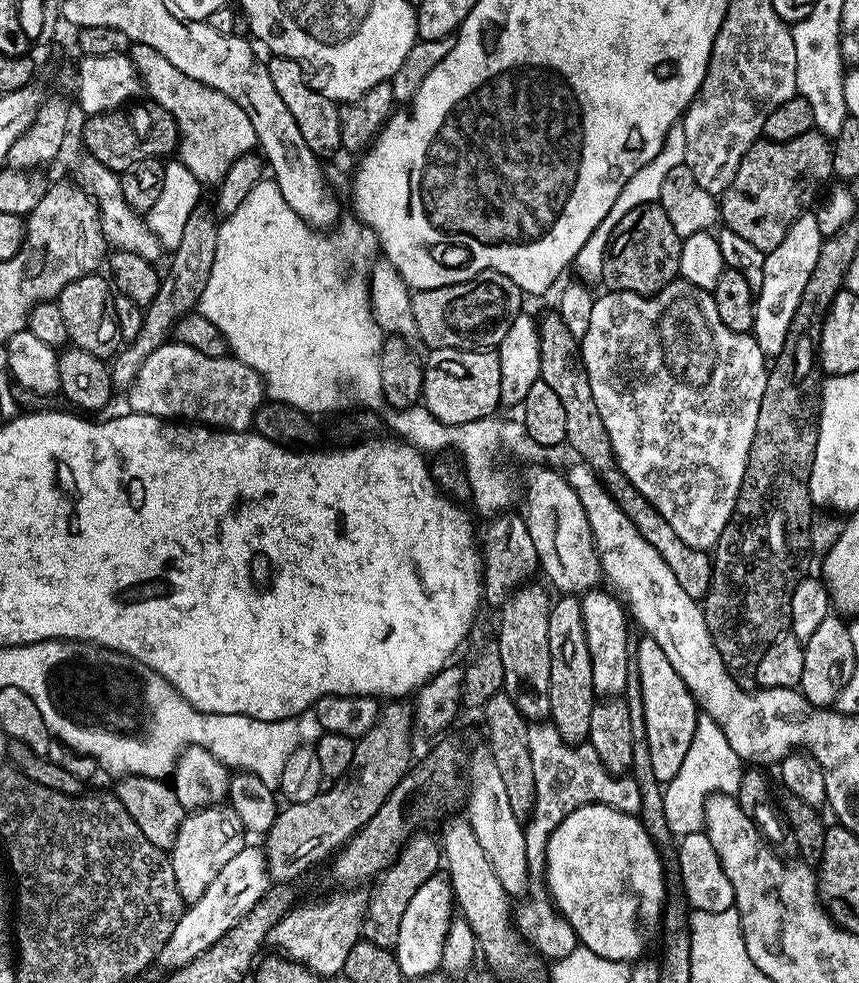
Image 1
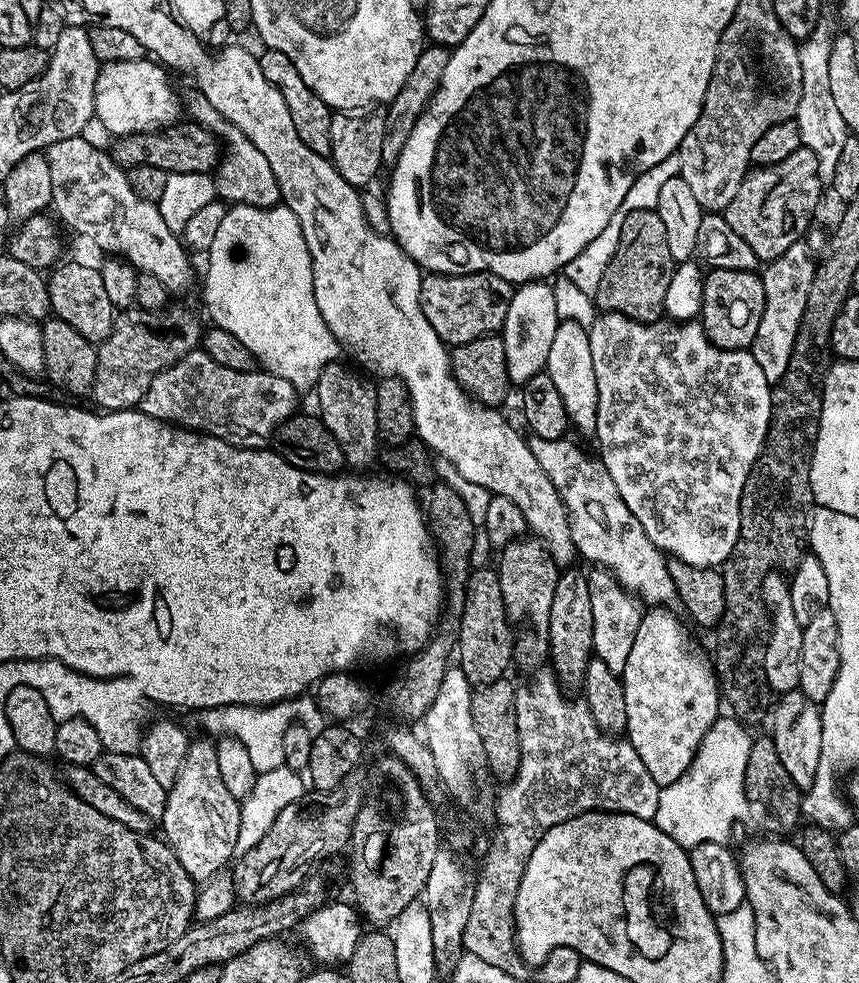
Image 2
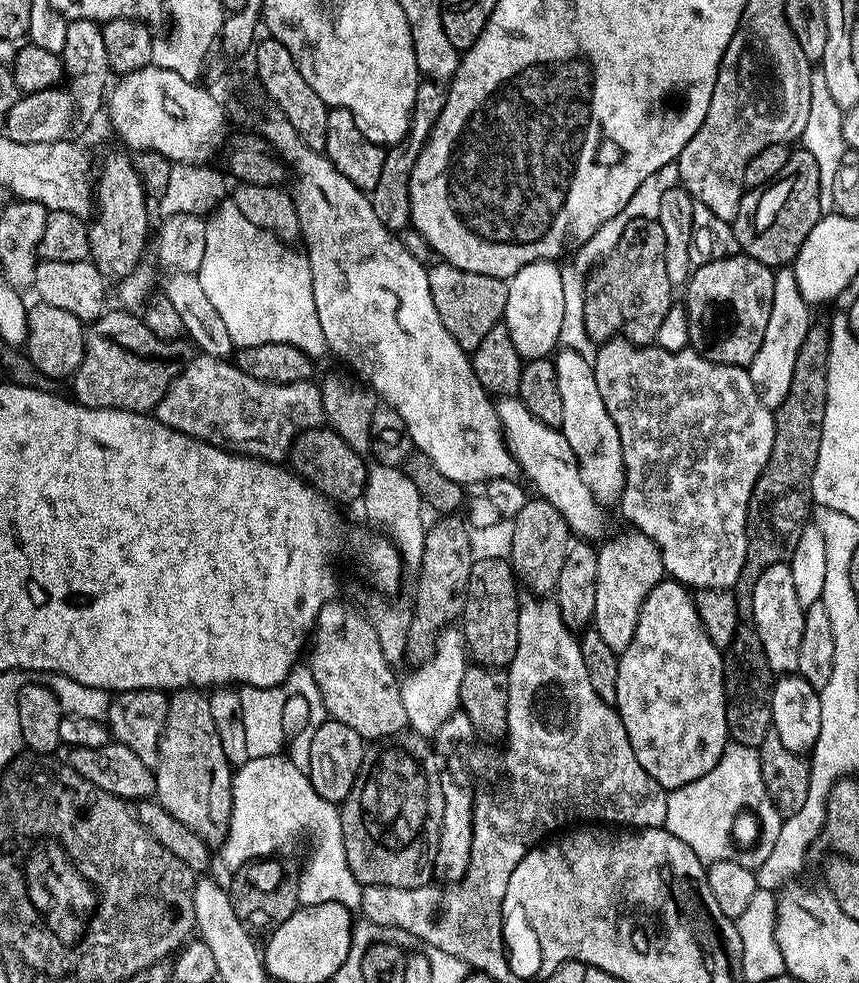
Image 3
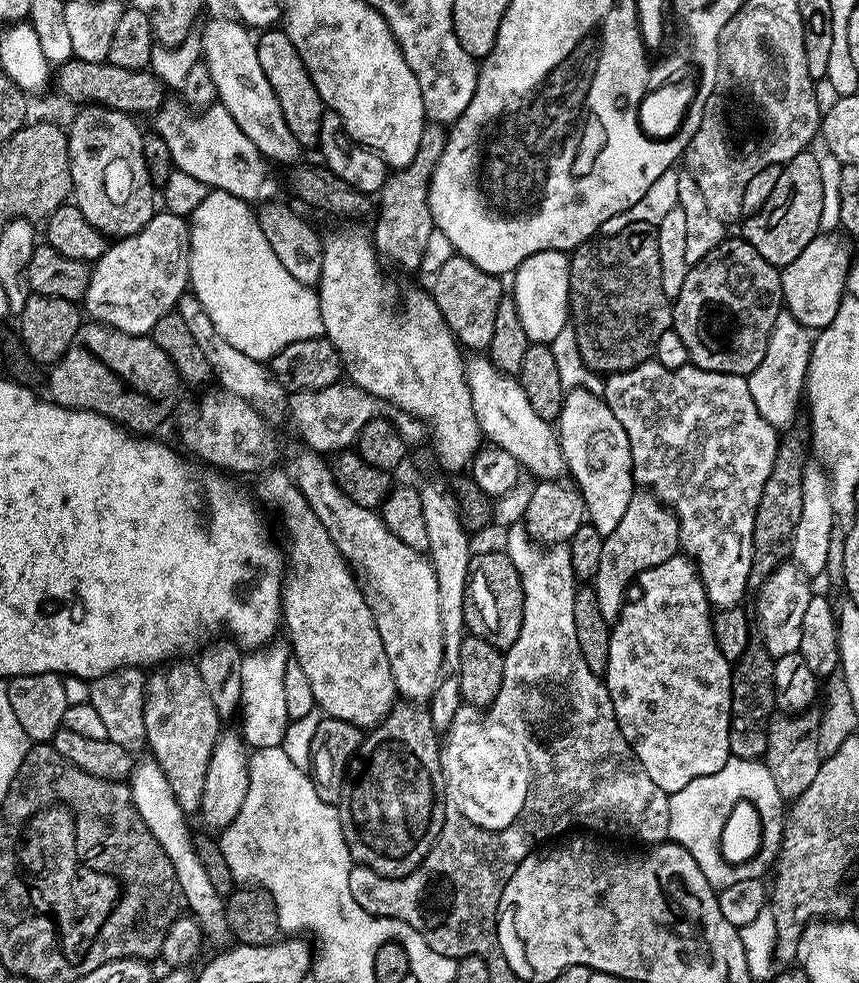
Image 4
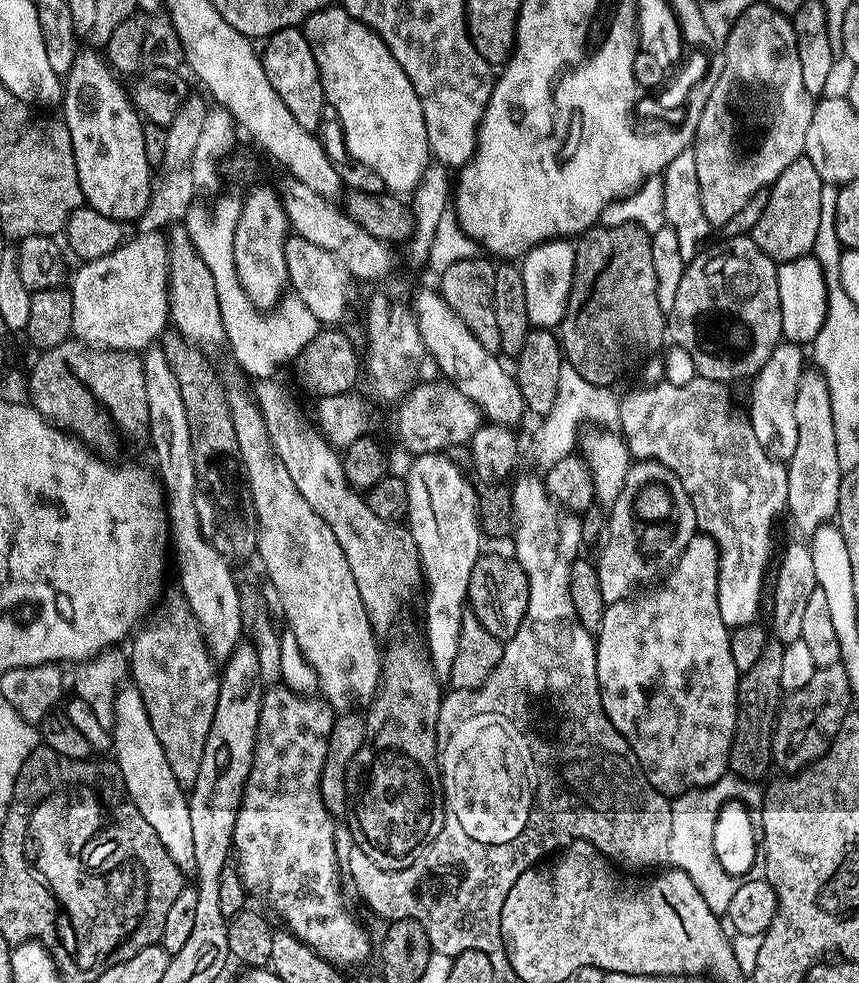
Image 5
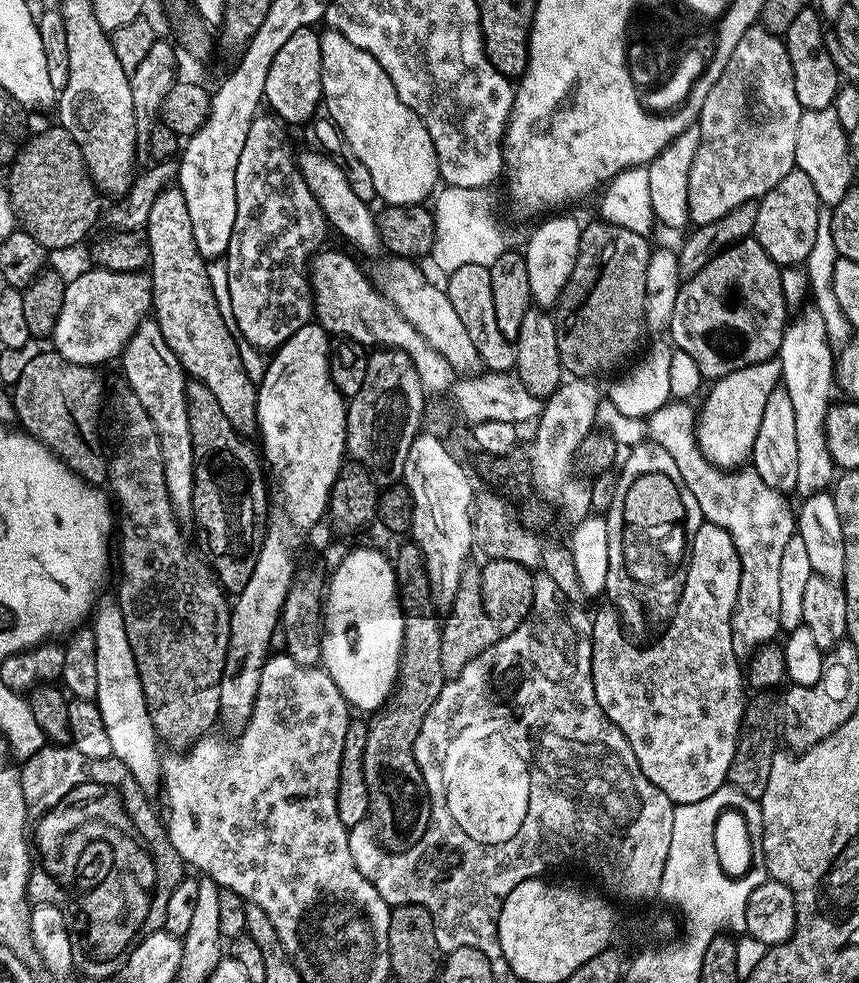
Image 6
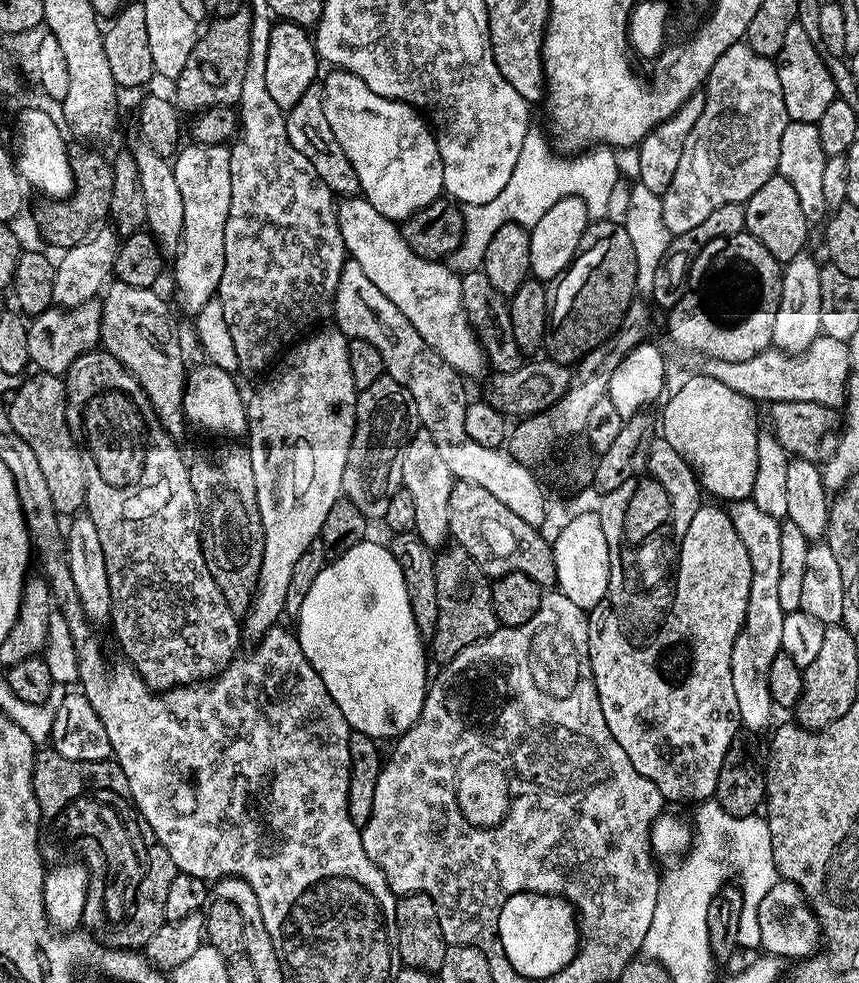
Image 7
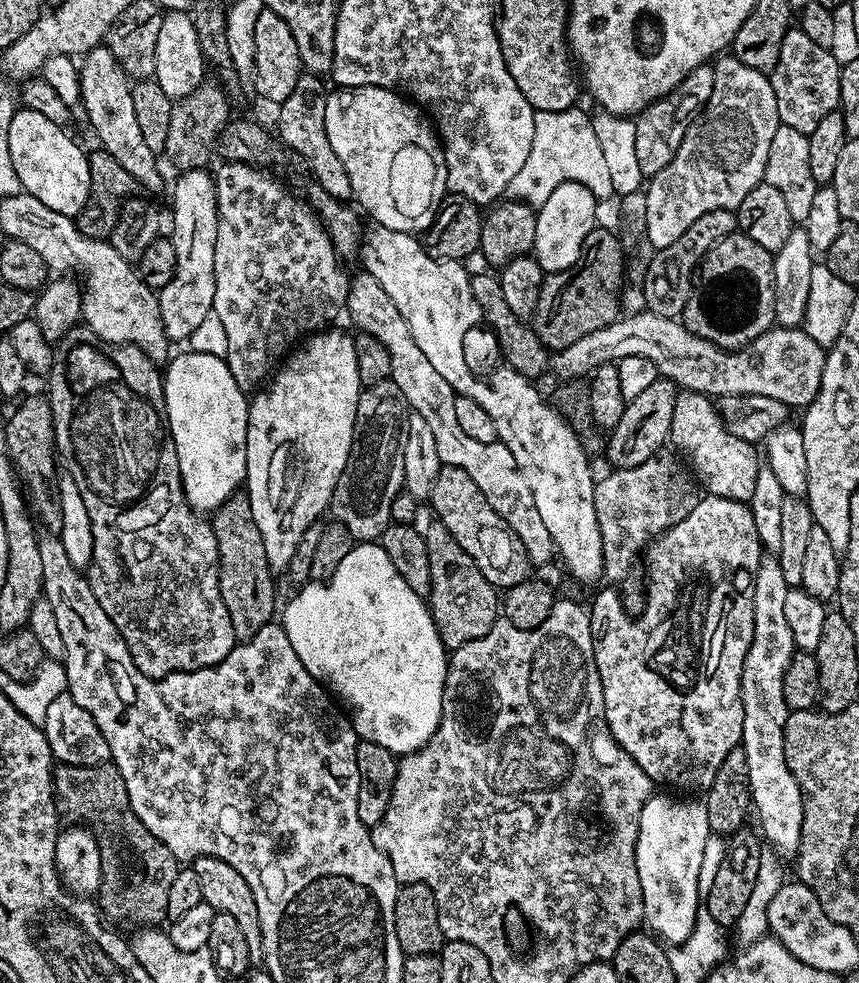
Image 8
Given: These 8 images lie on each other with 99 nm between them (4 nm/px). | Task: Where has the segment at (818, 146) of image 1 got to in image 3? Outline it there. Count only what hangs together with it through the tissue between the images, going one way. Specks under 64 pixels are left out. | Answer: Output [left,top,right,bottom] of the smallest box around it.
[730,151,822,270]

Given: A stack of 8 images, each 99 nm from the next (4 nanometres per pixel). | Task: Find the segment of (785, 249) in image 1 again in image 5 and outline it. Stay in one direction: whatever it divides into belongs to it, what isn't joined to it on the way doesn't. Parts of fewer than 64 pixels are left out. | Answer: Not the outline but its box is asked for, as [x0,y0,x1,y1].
[746,342,806,462]

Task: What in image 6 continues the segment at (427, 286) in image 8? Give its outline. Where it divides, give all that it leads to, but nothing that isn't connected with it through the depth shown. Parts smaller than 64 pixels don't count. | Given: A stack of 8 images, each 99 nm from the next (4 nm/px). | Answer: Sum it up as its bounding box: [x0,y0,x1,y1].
[298,150,381,252]

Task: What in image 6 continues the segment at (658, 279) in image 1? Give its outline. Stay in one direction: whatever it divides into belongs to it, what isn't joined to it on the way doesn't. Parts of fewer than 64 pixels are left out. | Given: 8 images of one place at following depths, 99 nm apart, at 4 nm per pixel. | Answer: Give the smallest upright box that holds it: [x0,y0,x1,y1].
[556,222,654,377]

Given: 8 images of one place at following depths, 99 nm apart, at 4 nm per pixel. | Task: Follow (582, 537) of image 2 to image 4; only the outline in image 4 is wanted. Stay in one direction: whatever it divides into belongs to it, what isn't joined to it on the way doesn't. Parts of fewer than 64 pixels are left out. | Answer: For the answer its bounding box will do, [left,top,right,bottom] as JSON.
[464,354,566,480]

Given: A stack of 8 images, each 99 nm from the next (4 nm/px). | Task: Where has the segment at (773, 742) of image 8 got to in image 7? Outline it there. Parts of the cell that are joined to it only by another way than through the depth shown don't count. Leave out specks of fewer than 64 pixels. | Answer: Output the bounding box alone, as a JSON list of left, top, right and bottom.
[726,498,784,734]

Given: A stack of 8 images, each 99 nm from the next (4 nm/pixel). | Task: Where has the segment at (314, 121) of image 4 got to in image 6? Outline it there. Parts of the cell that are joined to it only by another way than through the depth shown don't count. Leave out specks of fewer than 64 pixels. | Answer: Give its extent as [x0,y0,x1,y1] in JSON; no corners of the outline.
[264,27,323,125]

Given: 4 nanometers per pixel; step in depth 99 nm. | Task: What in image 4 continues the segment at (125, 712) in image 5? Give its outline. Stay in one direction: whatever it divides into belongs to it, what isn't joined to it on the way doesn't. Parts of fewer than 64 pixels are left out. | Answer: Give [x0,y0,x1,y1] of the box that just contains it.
[130,758,230,946]

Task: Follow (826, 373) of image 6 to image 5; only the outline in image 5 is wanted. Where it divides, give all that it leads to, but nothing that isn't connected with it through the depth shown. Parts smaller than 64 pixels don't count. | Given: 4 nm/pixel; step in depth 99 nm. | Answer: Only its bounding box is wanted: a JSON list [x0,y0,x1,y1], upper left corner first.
[787,370,843,538]

